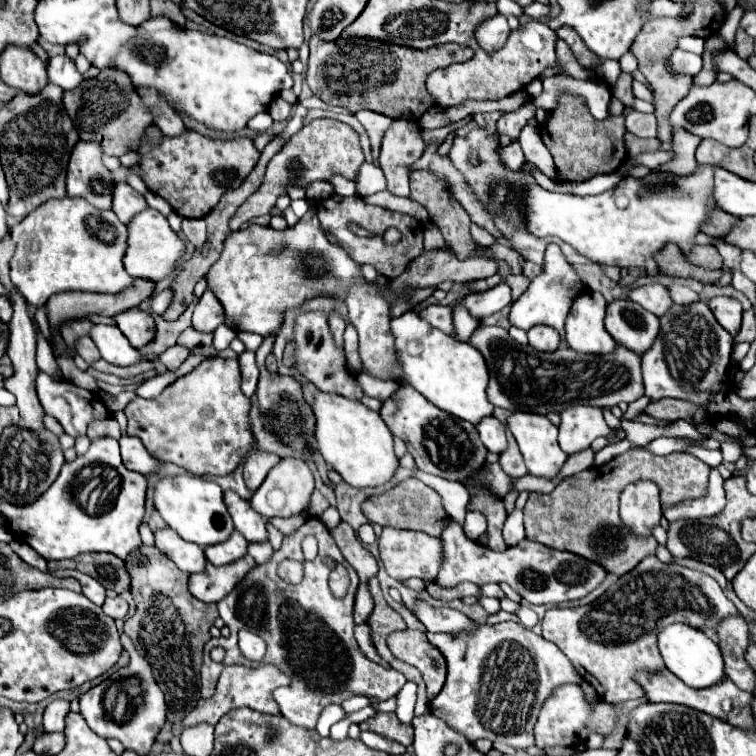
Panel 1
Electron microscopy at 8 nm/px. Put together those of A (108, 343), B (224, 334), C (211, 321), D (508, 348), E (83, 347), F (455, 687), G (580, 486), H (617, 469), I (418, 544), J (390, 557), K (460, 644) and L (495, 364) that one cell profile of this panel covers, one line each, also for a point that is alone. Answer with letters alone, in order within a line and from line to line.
A
B
C
D L
E
F K
G H
I J

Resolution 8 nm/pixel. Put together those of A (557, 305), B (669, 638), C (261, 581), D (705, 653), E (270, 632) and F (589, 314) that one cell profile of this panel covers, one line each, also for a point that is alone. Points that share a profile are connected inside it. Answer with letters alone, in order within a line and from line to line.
A
B D
C E
F

